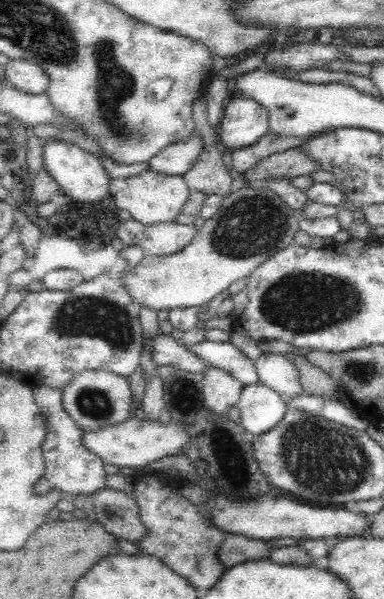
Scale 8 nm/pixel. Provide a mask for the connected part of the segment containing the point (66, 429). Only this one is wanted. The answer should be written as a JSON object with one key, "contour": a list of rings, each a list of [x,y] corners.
{"contour":[[[45,385],[30,389],[46,422],[46,438],[41,448],[45,474],[34,486],[34,490],[45,494],[47,490],[59,489],[63,496],[72,498],[73,496],[86,497],[94,493],[95,490],[105,487],[105,463],[83,447],[82,435],[84,431],[63,409],[62,389]]]}

